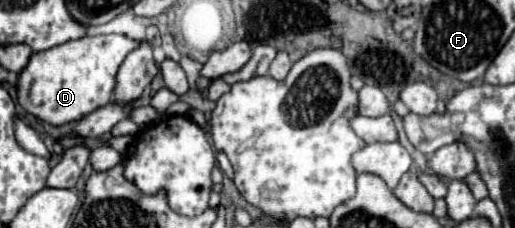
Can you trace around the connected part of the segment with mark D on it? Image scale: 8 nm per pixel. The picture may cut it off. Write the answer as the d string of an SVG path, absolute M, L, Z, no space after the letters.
M85 35L55 49L35 53L17 81L21 107L51 125L83 119L87 113L111 101L117 69L137 45L139 41L125 35Z

